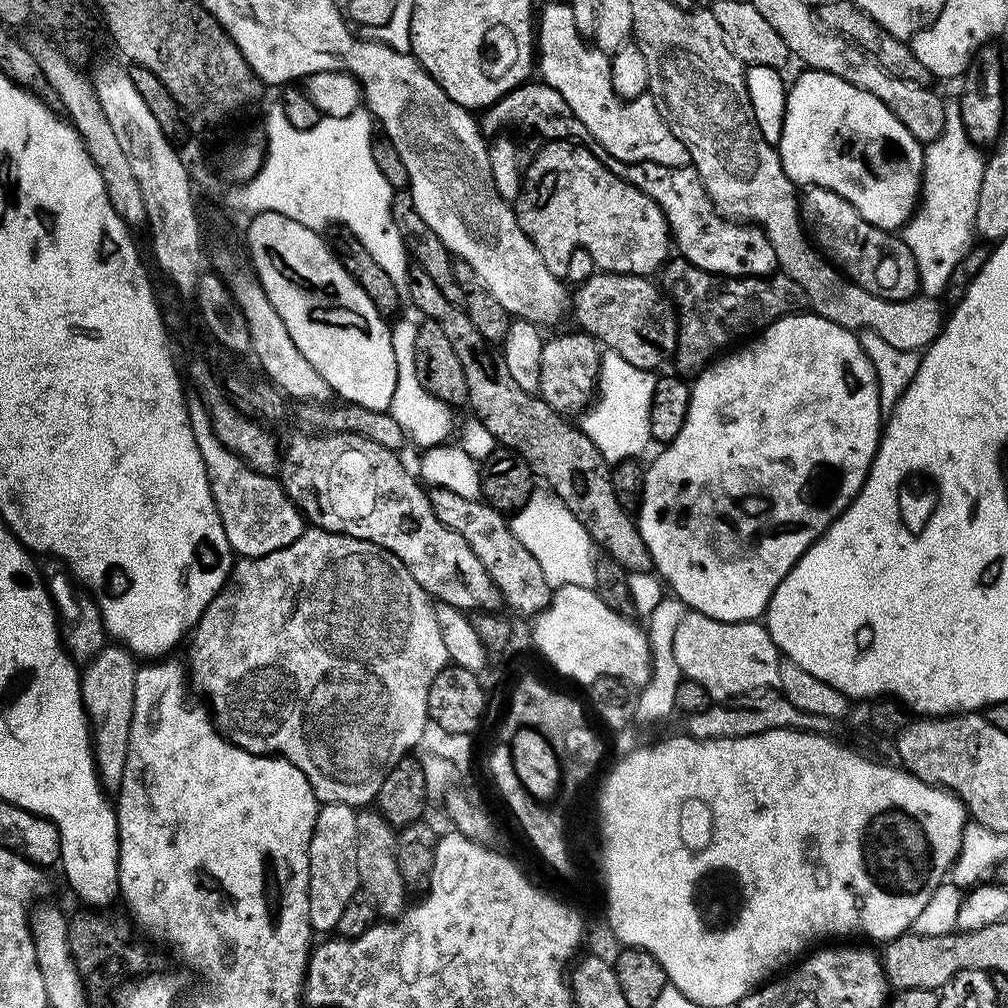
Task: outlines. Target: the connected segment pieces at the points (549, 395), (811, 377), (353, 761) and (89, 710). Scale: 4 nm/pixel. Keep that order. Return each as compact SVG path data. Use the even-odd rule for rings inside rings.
M583 330L575 331L568 332L565 336L556 336L553 340L545 339L540 355L538 395L555 412L561 414L572 414L568 412L576 411L576 413L579 413L589 403L593 393L597 391L600 378L601 345L587 332ZM588 395L590 395L589 400Z
M793 314L784 316L780 320L776 320L763 329L755 338L749 339L737 352L729 351L729 356L721 355L719 358L713 359L703 372L695 377L694 383L691 385L692 397L690 398L690 410L686 414L686 422L682 426L682 430L678 430L678 438L674 438L671 442L663 445L659 449L660 453L656 456L656 461L652 465L647 465L644 473L644 496L640 500L638 509L638 527L642 542L646 542L646 546L652 555L652 563L657 569L668 568L668 584L672 587L671 595L675 599L684 603L685 609L701 612L715 620L721 620L727 624L743 624L745 622L756 622L767 613L768 604L772 600L772 596L776 593L777 586L786 578L786 574L790 574L792 567L802 558L802 554L808 547L815 542L823 534L826 529L838 519L838 517L847 510L850 503L860 492L860 488L866 482L868 471L872 465L872 459L876 456L876 447L880 445L882 435L882 409L880 399L878 398L876 375L874 368L870 362L870 358L866 358L866 354L860 345L860 337L851 328L843 328L834 322L830 322L826 318L815 314L807 314L808 316L800 316L801 314Z
M309 527L290 546L274 550L265 556L240 558L232 565L232 572L223 590L206 606L200 621L191 633L192 645L188 648L186 672L190 684L205 696L210 709L212 723L224 739L242 750L256 756L278 756L288 760L302 774L314 790L320 804L351 804L368 806L375 801L386 774L398 766L402 757L413 751L412 747L424 736L424 727L429 727L428 695L430 682L449 663L446 645L442 642L442 630L438 630L438 618L434 618L433 601L414 582L414 574L390 550L374 542L343 536L337 532L326 532L322 528Z
M108 642L93 660L87 661L80 677L80 693L92 734L96 774L100 777L100 787L108 794L119 793L122 774L126 774L126 750L130 750L130 722L134 718L134 678L137 667L137 657L123 644Z

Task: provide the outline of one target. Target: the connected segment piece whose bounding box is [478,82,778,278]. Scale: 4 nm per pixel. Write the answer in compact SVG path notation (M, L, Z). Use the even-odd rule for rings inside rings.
M525 82L513 92L508 92L498 102L479 113L478 123L480 131L485 137L495 138L507 133L508 128L529 128L529 133L543 136L545 141L570 140L583 144L618 178L622 178L630 186L642 190L662 210L668 223L671 239L681 257L704 272L711 272L713 276L725 278L743 278L746 276L771 276L777 271L778 265L774 246L766 238L763 228L758 228L735 220L725 220L717 212L716 207L709 200L706 190L702 186L702 178L691 166L675 168L662 166L654 162L641 164L627 164L610 155L599 142L594 139L582 126L578 114L566 106L566 98L554 90L554 86L543 82Z

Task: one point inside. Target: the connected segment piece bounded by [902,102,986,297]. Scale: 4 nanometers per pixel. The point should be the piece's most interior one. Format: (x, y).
(941, 231)

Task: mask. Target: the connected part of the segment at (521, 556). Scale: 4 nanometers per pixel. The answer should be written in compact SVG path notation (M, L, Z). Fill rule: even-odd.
M432 488L428 492L428 500L440 521L454 530L454 534L462 534L462 538L466 538L470 550L474 550L478 562L482 562L486 574L490 574L494 586L500 591L501 601L505 605L509 604L518 615L528 616L527 618L534 618L548 607L554 589L542 574L538 558L534 558L534 554L530 554L530 550L518 542L505 513L499 512L483 499L462 498L460 494L454 494L445 488Z

